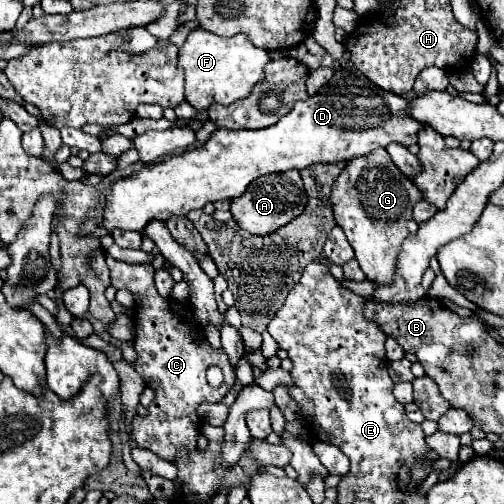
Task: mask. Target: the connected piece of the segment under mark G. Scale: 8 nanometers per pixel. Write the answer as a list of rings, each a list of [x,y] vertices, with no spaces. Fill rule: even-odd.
[[[376,149],[364,157],[350,159],[340,171],[332,185],[330,203],[334,219],[344,229],[366,279],[382,285],[392,281],[400,243],[418,227],[412,219],[412,207],[420,199],[422,191],[412,179],[400,175],[400,169],[392,163],[386,149]]]

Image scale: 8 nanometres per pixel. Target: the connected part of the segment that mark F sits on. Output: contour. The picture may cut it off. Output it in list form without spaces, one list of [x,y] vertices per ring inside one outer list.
[[[194,29],[178,51],[178,67],[186,73],[186,101],[198,111],[208,109],[212,103],[228,107],[244,99],[252,87],[264,79],[264,65],[268,61],[270,53],[252,47],[246,35],[220,37],[204,29]]]

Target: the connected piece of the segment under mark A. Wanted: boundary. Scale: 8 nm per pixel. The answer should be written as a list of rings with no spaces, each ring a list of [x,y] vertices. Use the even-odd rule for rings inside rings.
[[[290,169],[284,173],[272,173],[272,175],[262,175],[260,179],[254,179],[248,185],[248,191],[244,195],[240,195],[238,199],[232,199],[230,211],[242,229],[250,231],[252,235],[270,235],[280,227],[288,225],[294,217],[298,217],[304,211],[306,201],[308,199],[306,199],[300,173],[296,169]]]

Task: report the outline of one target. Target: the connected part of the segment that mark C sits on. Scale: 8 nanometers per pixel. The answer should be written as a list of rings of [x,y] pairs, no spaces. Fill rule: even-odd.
[[[106,255],[106,263],[110,269],[110,281],[116,289],[128,289],[132,291],[136,305],[134,305],[134,327],[136,327],[136,339],[134,339],[134,349],[138,353],[136,365],[134,369],[142,375],[144,383],[154,389],[156,399],[154,403],[148,407],[148,417],[136,417],[134,419],[134,439],[140,447],[150,449],[152,453],[156,453],[158,457],[172,461],[176,451],[180,449],[180,445],[186,445],[188,449],[196,447],[198,435],[200,435],[200,419],[196,415],[196,407],[204,401],[208,403],[220,403],[224,399],[224,395],[230,391],[230,387],[236,381],[236,375],[228,363],[228,355],[222,349],[212,349],[210,343],[198,343],[192,337],[192,329],[196,329],[196,319],[192,315],[192,311],[188,309],[188,303],[178,303],[174,299],[164,299],[156,293],[154,287],[154,267],[152,265],[130,265],[130,263],[122,263],[112,259],[110,255]],[[210,365],[218,365],[224,371],[224,383],[220,387],[210,387],[206,381],[206,369]]]

